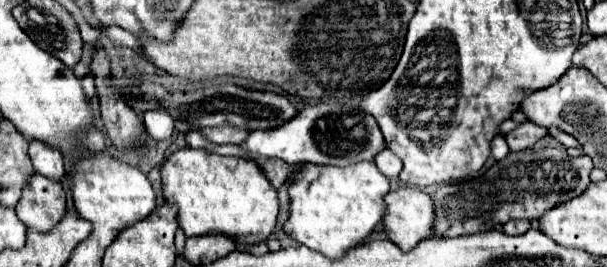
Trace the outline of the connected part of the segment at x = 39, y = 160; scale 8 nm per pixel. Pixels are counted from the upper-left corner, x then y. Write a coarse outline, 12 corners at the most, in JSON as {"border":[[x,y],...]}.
{"border":[[33,140],[29,156],[37,174],[55,182],[65,178],[59,150]]}

